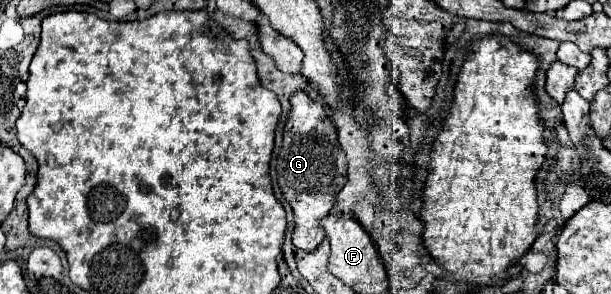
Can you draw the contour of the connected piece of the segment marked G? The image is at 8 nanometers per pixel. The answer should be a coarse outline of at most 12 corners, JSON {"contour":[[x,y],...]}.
{"contour":[[290,98],[276,178],[314,252],[346,184],[346,156],[320,102]]}

